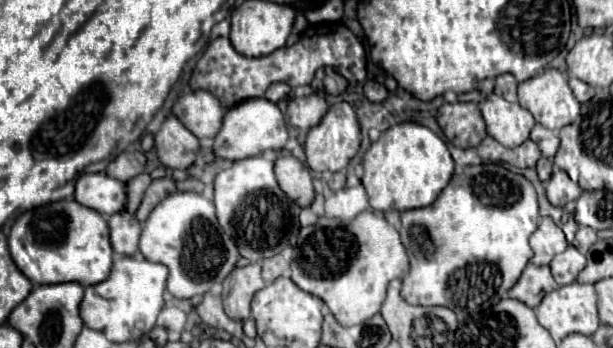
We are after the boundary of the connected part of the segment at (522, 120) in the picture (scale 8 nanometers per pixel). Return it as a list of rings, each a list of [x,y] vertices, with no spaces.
[[[490,94],[484,104],[480,104],[488,134],[496,138],[506,148],[516,148],[524,144],[534,128],[534,116],[524,110],[518,102],[508,102],[498,94]]]

